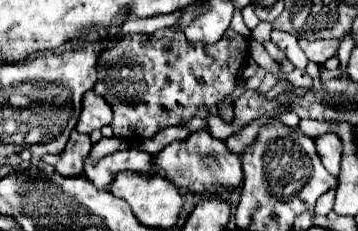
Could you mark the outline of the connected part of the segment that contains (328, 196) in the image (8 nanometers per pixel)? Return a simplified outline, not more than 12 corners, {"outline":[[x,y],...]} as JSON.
{"outline":[[337,187],[316,202],[315,213],[327,215],[333,210]]}

